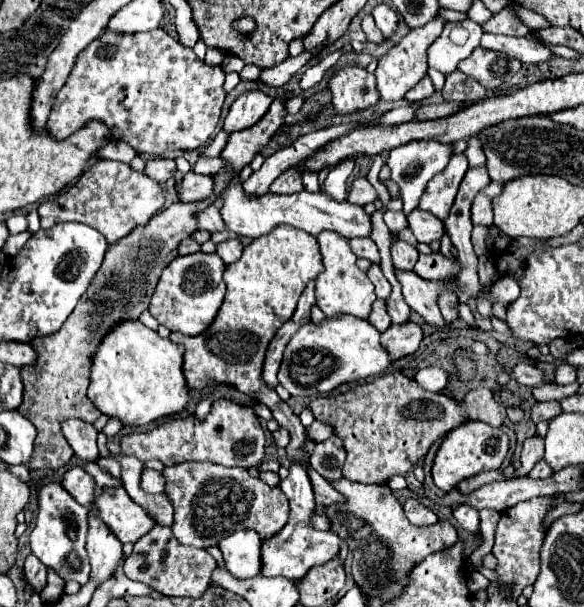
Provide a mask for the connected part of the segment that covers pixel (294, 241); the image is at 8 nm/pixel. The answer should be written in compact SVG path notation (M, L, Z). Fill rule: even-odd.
M275 226L269 234L257 238L249 246L245 246L243 256L235 264L229 264L225 268L223 280L227 284L227 296L225 296L221 312L217 314L211 328L205 334L199 334L199 336L193 336L193 338L177 334L177 332L171 332L171 336L169 336L173 342L179 342L179 344L185 346L183 376L185 376L187 388L203 388L203 378L205 380L209 378L211 382L219 382L219 384L227 382L227 384L235 386L237 390L241 390L245 394L253 394L253 390L257 390L257 402L271 408L273 418L285 430L291 432L291 442L287 446L289 460L295 460L295 458L301 456L301 446L303 446L303 440L305 440L305 428L303 428L299 416L277 396L275 388L265 386L265 382L261 382L261 366L265 362L265 350L267 350L271 338L293 316L301 292L309 284L309 280L315 280L321 274L321 270L323 270L323 258L321 258L319 246L315 242L315 236L305 234L303 230L297 230L297 228L291 228L291 226Z

